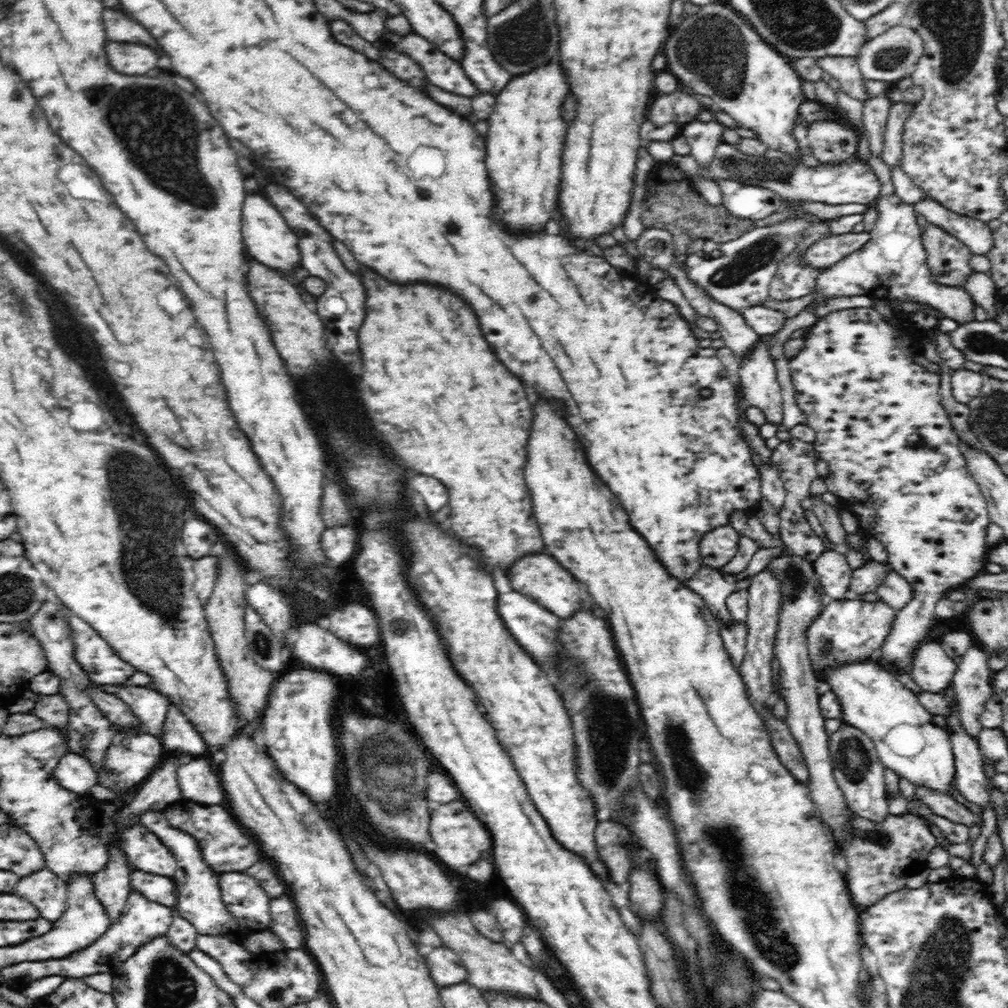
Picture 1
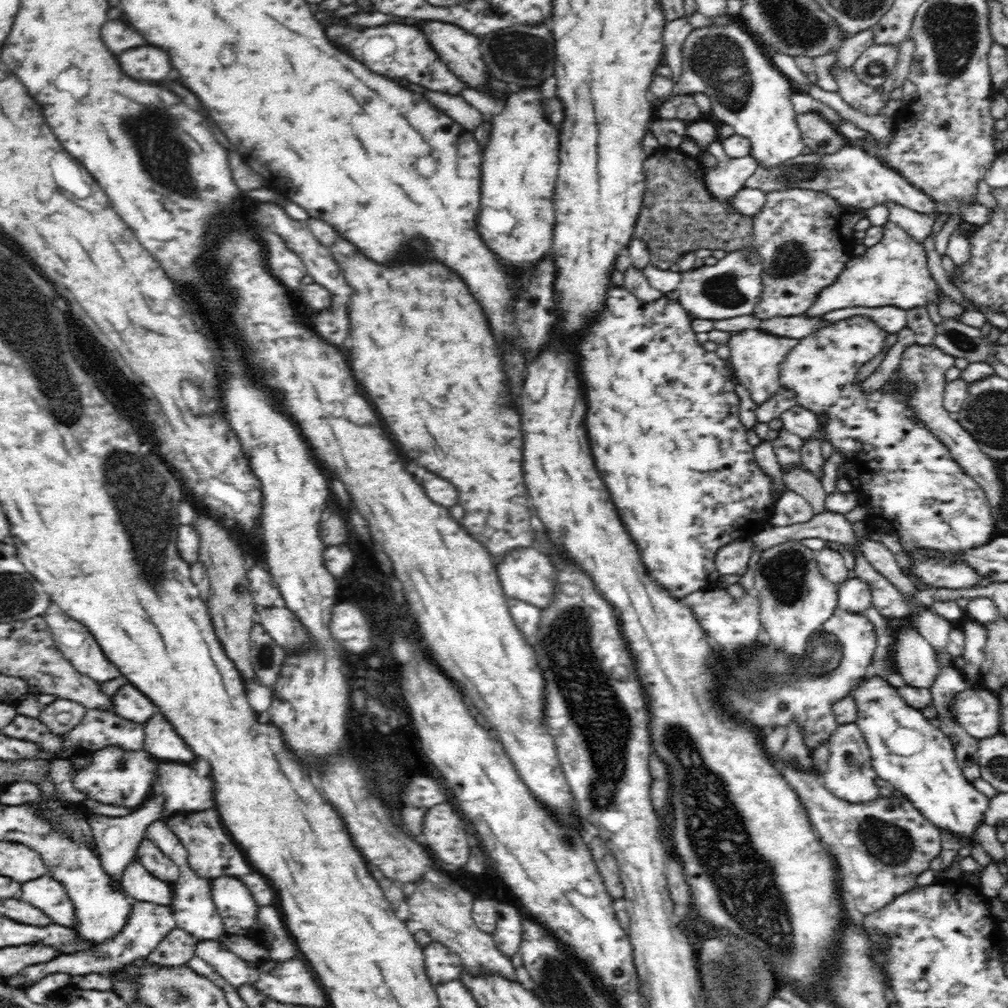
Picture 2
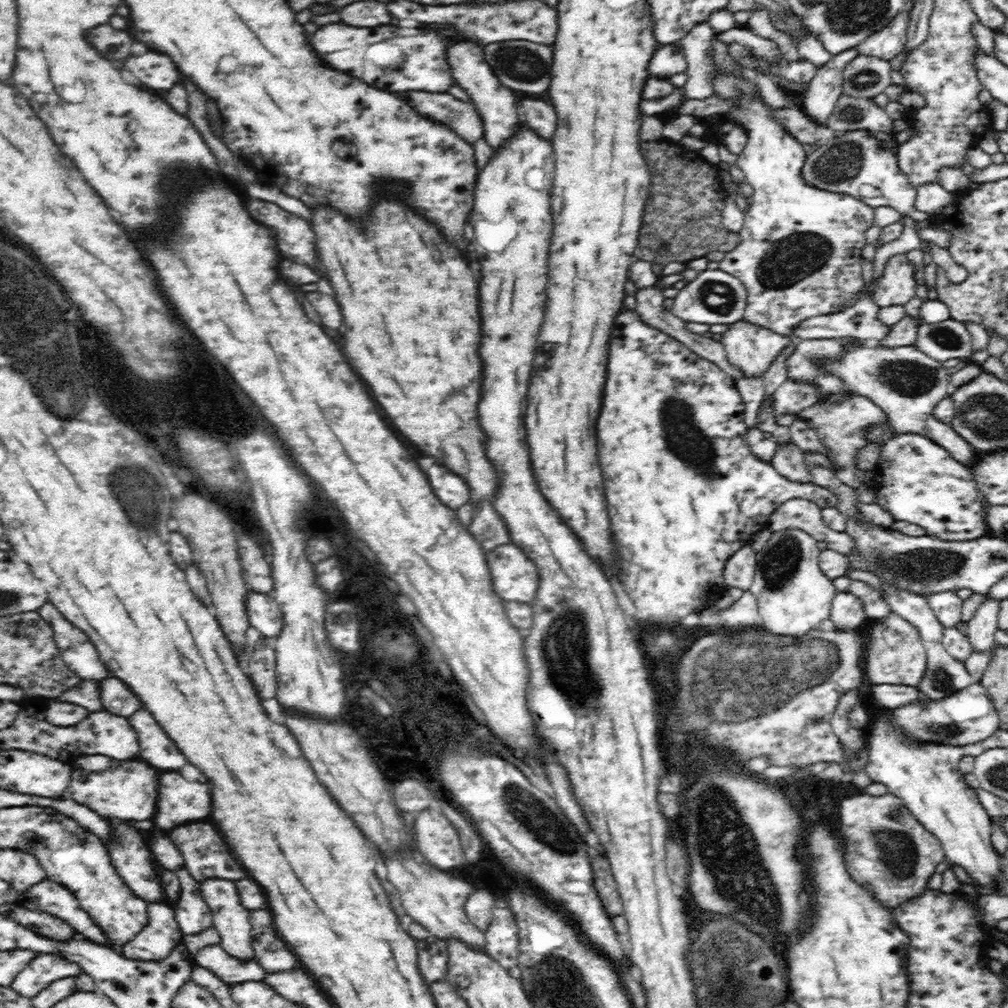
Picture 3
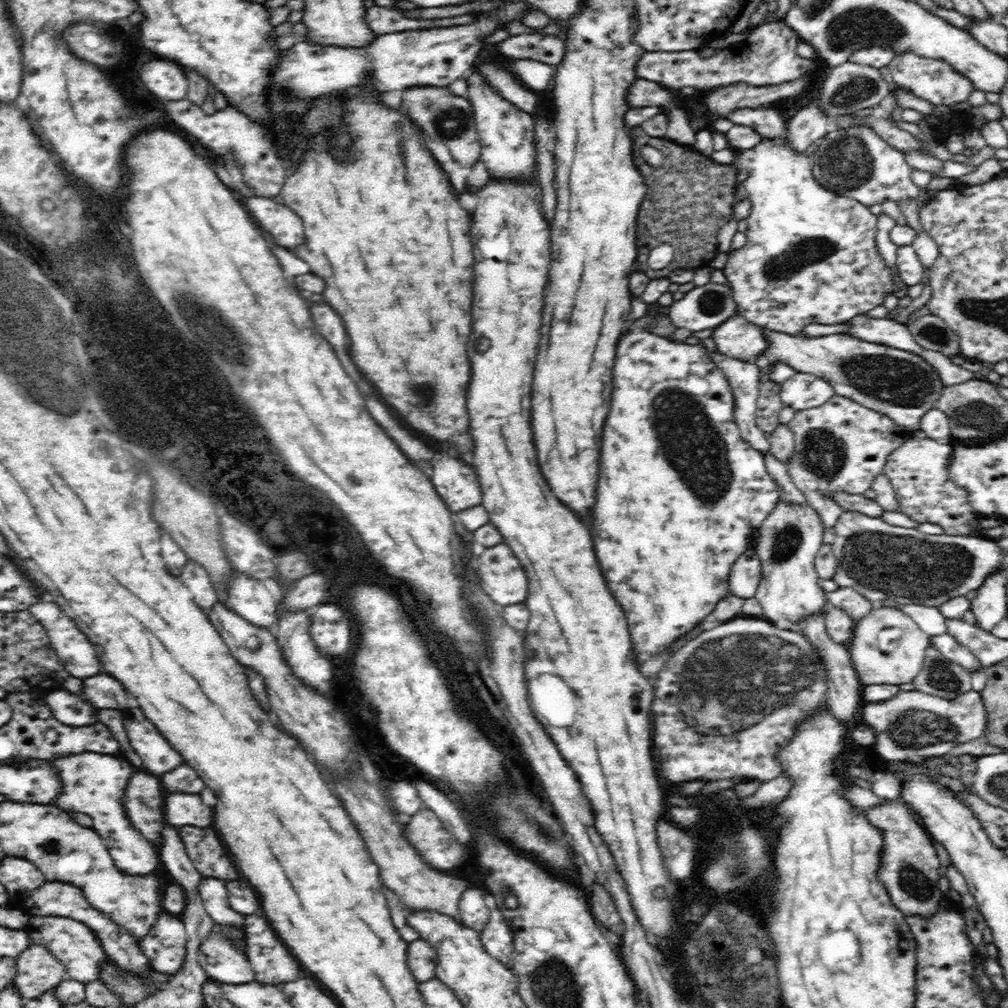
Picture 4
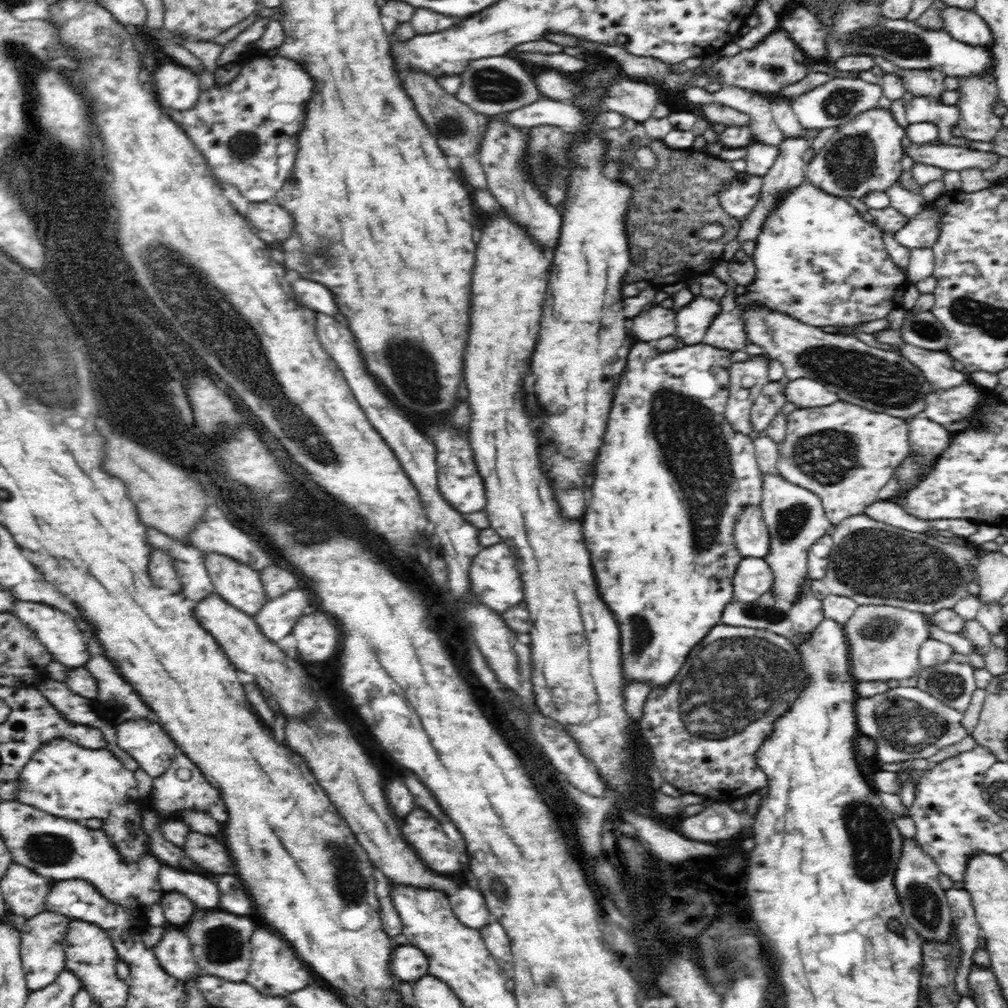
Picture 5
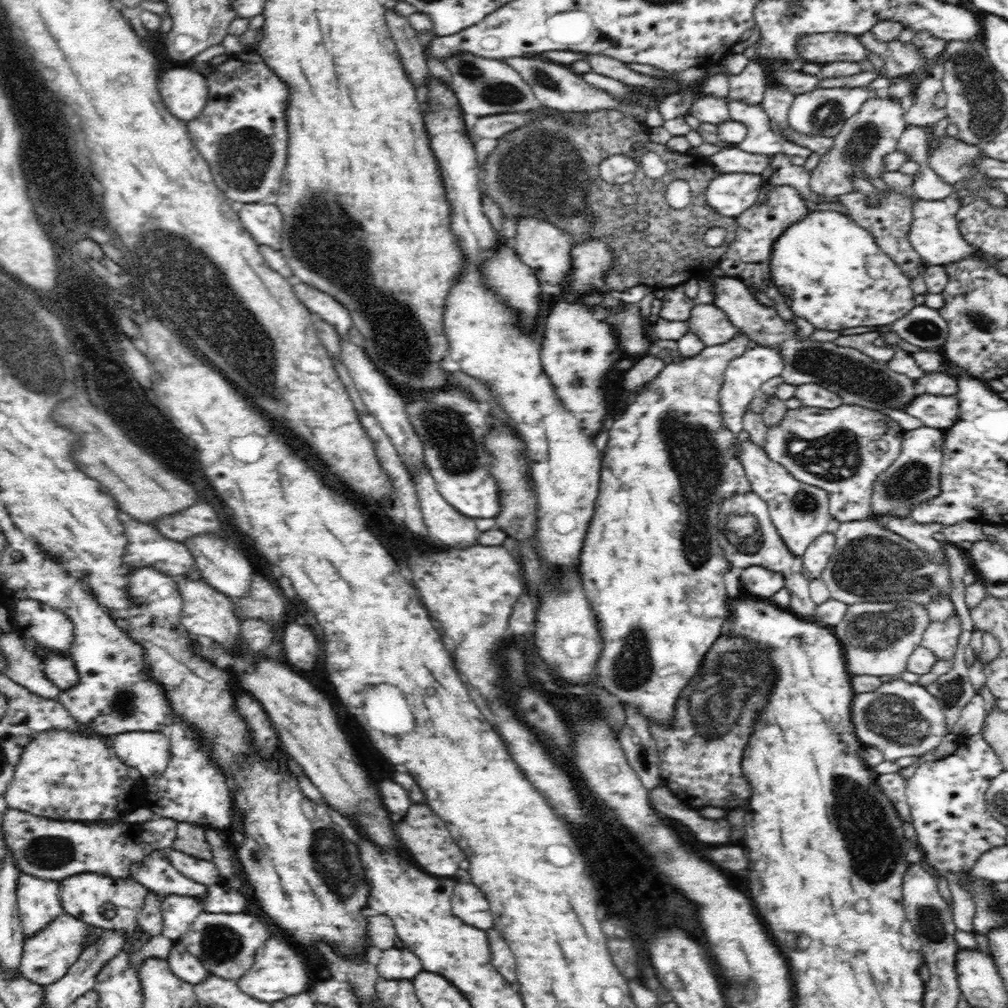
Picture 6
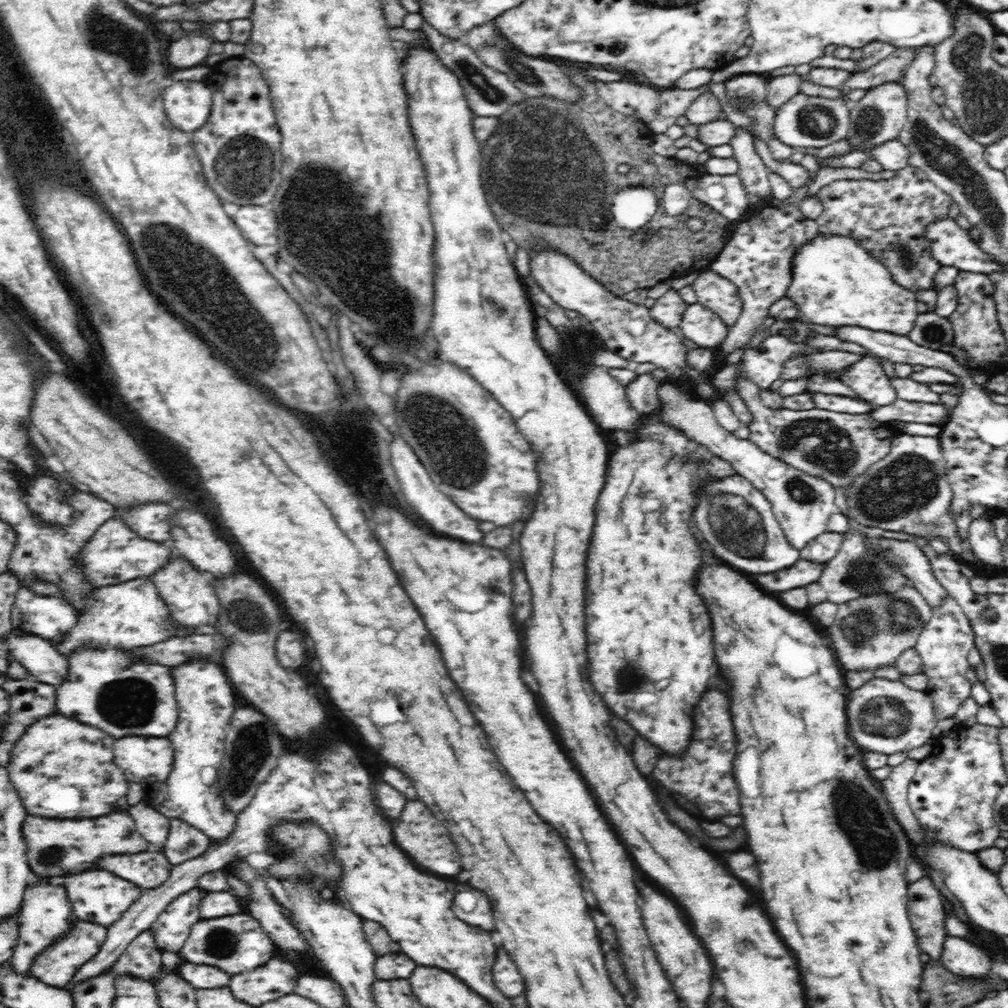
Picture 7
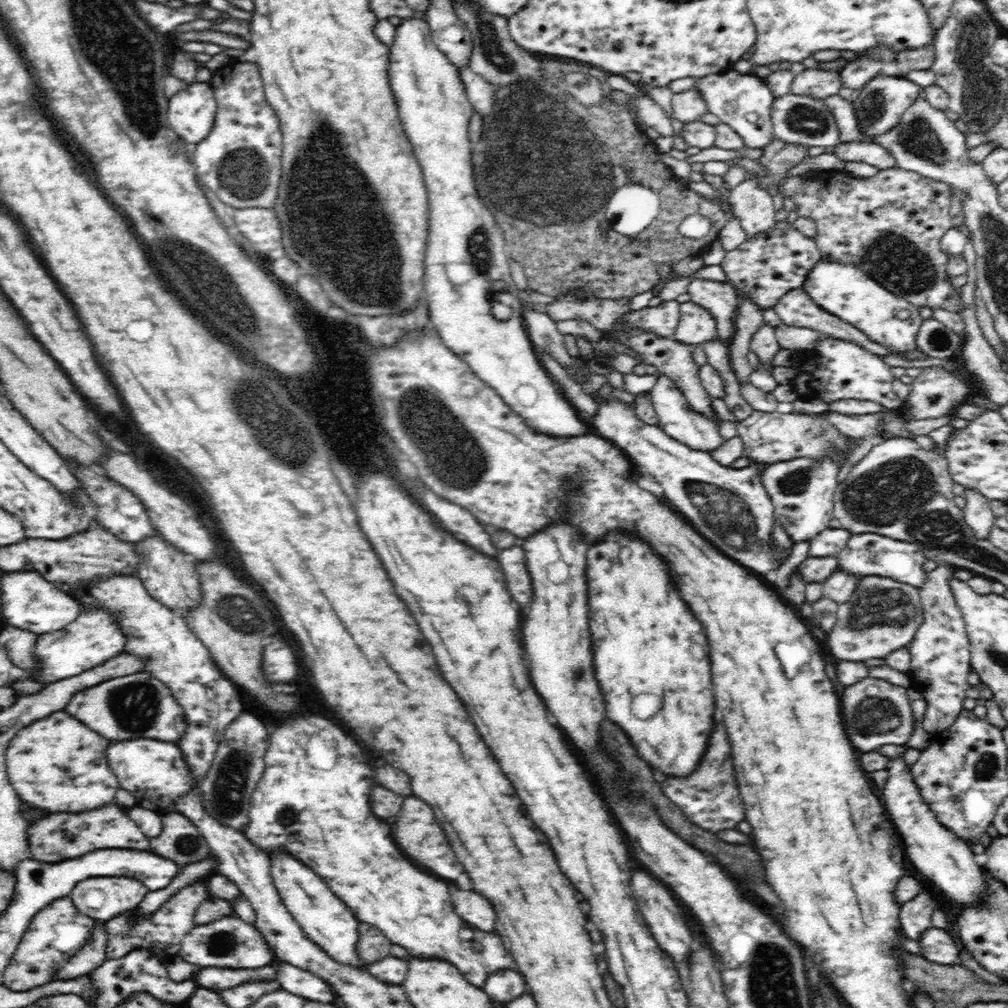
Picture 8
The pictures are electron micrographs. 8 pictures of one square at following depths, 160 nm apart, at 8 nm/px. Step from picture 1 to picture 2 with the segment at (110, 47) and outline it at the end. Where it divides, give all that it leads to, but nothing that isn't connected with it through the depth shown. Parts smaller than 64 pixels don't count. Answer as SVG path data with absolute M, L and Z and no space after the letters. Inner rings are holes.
M146 46L146 48L126 50L118 60L122 70L128 76L140 78L140 80L160 82L160 80L166 80L168 72L172 70L168 54L160 48L154 48L154 58L152 58L152 48Z

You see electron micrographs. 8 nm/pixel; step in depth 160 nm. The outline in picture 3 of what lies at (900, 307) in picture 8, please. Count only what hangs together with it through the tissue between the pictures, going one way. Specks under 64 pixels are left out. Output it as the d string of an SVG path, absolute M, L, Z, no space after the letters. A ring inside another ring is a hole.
M717 70L712 72L712 84L714 89L714 95L718 97L732 99L737 103L737 98L740 97L740 104L738 108L730 108L725 114L732 114L738 118L736 120L728 120L733 124L738 124L742 129L746 129L746 136L748 137L747 145L744 150L738 154L736 164L742 172L744 172L744 178L746 183L748 183L752 188L754 188L754 195L752 198L752 203L750 204L750 209L745 213L746 218L744 218L744 225L740 232L740 240L736 248L732 252L726 253L726 257L719 262L718 269L724 272L728 272L735 276L742 282L747 290L747 305L745 310L744 321L762 326L768 330L776 332L784 337L793 337L793 331L808 318L813 318L814 316L821 316L821 314L834 314L838 313L844 308L851 307L860 299L860 292L864 290L864 278L862 277L862 250L867 245L867 240L865 233L872 228L874 225L875 213L871 206L863 204L860 200L850 197L846 194L839 194L834 192L827 192L824 190L817 189L816 187L810 187L806 182L802 180L802 166L807 158L807 152L802 149L802 143L798 142L791 134L785 131L785 128L775 118L773 118L773 110L771 106L766 104L761 98L761 93L757 90L757 86L748 81L748 79L743 79L742 77L736 77L725 75Z

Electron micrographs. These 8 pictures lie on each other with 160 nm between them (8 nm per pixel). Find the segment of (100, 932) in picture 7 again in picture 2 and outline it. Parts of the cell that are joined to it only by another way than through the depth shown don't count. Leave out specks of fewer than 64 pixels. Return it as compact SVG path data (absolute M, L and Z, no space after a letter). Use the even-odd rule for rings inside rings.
M133 900L132 910L130 910L126 926L122 928L122 932L118 936L114 936L113 940L98 943L96 946L92 946L90 950L84 950L84 952L60 955L58 958L44 962L44 964L26 966L26 968L20 970L20 974L8 977L6 984L25 991L32 985L37 986L39 981L51 974L64 973L69 976L76 976L96 973L104 975L117 971L138 963L139 960L152 954L158 948L158 944L170 934L170 930L174 930L176 927L171 905L162 906L158 903Z

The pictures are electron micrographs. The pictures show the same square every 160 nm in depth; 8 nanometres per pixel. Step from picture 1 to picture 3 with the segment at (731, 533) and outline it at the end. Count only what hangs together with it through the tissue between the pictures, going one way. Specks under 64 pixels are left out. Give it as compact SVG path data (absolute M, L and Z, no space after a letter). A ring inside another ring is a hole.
M746 545L728 558L723 576L727 587L738 588L743 592L751 588L757 564L755 553L749 545Z

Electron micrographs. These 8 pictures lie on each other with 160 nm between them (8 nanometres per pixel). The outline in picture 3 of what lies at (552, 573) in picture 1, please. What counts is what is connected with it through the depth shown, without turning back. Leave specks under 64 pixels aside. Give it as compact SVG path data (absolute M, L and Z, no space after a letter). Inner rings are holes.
M514 544L485 551L494 590L504 602L532 603L538 590L536 566Z

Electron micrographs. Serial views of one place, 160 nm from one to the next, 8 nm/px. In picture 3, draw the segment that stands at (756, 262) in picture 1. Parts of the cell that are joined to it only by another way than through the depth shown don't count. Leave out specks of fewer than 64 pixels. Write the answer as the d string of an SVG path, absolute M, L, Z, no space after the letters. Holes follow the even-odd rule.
M707 269L698 274L693 281L686 283L673 300L671 311L685 324L692 322L704 325L732 325L744 319L747 290L732 274L719 269Z

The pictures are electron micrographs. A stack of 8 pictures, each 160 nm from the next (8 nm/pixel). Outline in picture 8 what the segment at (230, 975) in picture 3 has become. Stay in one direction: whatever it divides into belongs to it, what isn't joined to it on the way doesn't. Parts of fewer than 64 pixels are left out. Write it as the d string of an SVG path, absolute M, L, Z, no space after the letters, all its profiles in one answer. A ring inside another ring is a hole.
M231 915L214 922L196 925L183 938L177 956L201 968L257 969L272 964L275 955L272 954L272 948L255 925Z

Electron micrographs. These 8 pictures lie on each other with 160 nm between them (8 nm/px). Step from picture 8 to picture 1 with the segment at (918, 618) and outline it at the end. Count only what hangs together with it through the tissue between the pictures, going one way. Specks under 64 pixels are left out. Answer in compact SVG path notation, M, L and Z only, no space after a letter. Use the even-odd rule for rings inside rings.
M924 641L914 653L910 677L922 691L942 694L950 687L958 662L948 657L940 642Z

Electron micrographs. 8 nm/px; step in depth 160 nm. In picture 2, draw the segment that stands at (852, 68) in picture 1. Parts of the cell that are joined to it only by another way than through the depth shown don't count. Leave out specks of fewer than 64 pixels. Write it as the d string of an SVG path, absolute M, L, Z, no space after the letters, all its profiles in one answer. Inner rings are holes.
M838 68L833 74L838 88L838 94L848 106L859 110L868 116L878 116L884 108L884 99L876 87L864 84L853 71Z

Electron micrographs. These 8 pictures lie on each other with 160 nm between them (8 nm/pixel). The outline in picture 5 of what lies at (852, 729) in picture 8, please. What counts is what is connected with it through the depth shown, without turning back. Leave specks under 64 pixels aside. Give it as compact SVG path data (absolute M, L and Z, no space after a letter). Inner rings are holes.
M906 683L893 684L890 690L883 694L876 694L870 698L860 698L856 700L857 731L863 736L869 737L876 742L875 759L879 762L895 762L914 760L915 758L930 758L933 754L944 746L958 743L966 738L964 728L961 726L963 711L958 711L934 698L932 694L916 688L910 688Z

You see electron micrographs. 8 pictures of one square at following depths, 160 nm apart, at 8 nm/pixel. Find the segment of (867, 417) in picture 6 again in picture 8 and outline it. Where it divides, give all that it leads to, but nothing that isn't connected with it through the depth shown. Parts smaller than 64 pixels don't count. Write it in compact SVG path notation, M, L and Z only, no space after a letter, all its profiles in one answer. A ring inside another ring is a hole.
M746 295L740 296L740 302L735 317L735 334L728 346L730 366L734 369L740 384L748 382L753 372L753 364L747 361L746 354L750 352L752 336L760 330L763 324L763 310ZM753 410L750 417L737 421L737 436L742 439L744 457L756 464L772 465L776 462L790 461L795 458L810 458L822 462L826 458L836 457L844 466L852 450L858 445L856 438L842 434L835 426L825 420L822 414L775 414Z

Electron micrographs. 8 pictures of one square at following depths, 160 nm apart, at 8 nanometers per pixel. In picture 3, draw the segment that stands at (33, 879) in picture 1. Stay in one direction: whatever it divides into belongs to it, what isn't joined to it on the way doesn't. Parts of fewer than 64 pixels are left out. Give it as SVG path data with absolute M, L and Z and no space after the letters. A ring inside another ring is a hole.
M46 878L40 884L32 886L30 890L20 893L16 903L28 910L54 914L66 920L72 928L76 928L80 932L79 936L94 941L96 944L108 946L110 949L114 948L113 943L106 937L106 933L102 932L92 917L80 908L74 893L60 883Z

